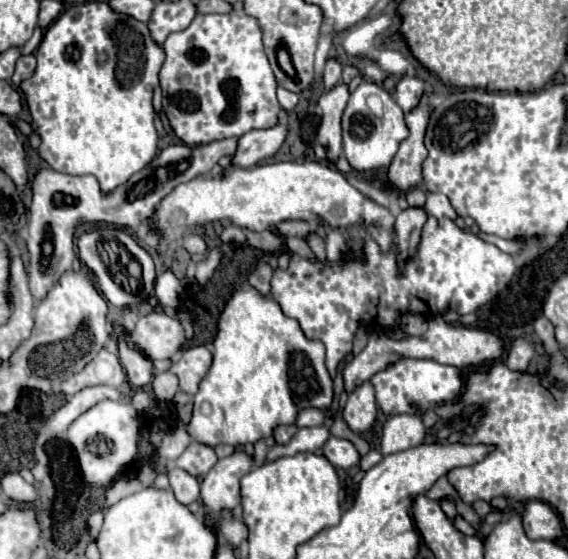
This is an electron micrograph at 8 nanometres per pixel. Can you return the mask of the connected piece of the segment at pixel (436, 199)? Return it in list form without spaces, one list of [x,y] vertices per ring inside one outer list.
[[[427,191],[425,209],[427,209],[429,215],[435,215],[439,221],[445,219],[445,217],[449,217],[449,219],[455,219],[457,217],[455,209],[451,207],[449,199],[443,193],[431,193],[431,191]]]

